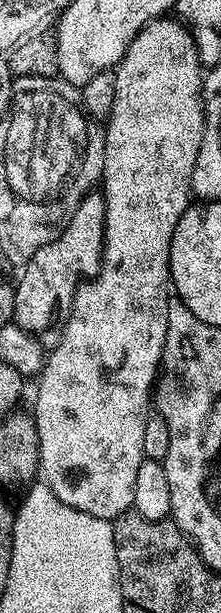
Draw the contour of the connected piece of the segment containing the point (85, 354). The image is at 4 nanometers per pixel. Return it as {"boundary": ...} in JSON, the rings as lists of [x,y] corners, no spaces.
{"boundary":[[[158,17],[150,19],[144,27],[138,30],[129,42],[125,56],[115,68],[115,101],[113,113],[104,128],[105,136],[105,174],[103,176],[103,194],[105,197],[105,238],[101,244],[101,268],[96,275],[84,280],[77,288],[73,298],[73,306],[67,312],[67,318],[60,328],[62,339],[57,348],[48,352],[45,365],[41,370],[37,387],[37,404],[31,407],[31,414],[38,429],[38,449],[40,451],[40,474],[43,482],[71,509],[79,509],[83,513],[91,513],[91,517],[116,520],[118,515],[124,515],[133,506],[133,490],[135,476],[139,473],[139,465],[145,458],[143,453],[143,425],[151,413],[151,396],[154,394],[153,382],[159,379],[161,354],[167,337],[167,305],[171,298],[169,277],[169,246],[175,233],[175,225],[181,214],[191,205],[191,188],[193,186],[193,170],[195,157],[199,157],[199,145],[205,128],[205,109],[203,106],[203,68],[201,59],[197,56],[195,41],[190,28],[184,22],[169,19],[173,17]]]}

